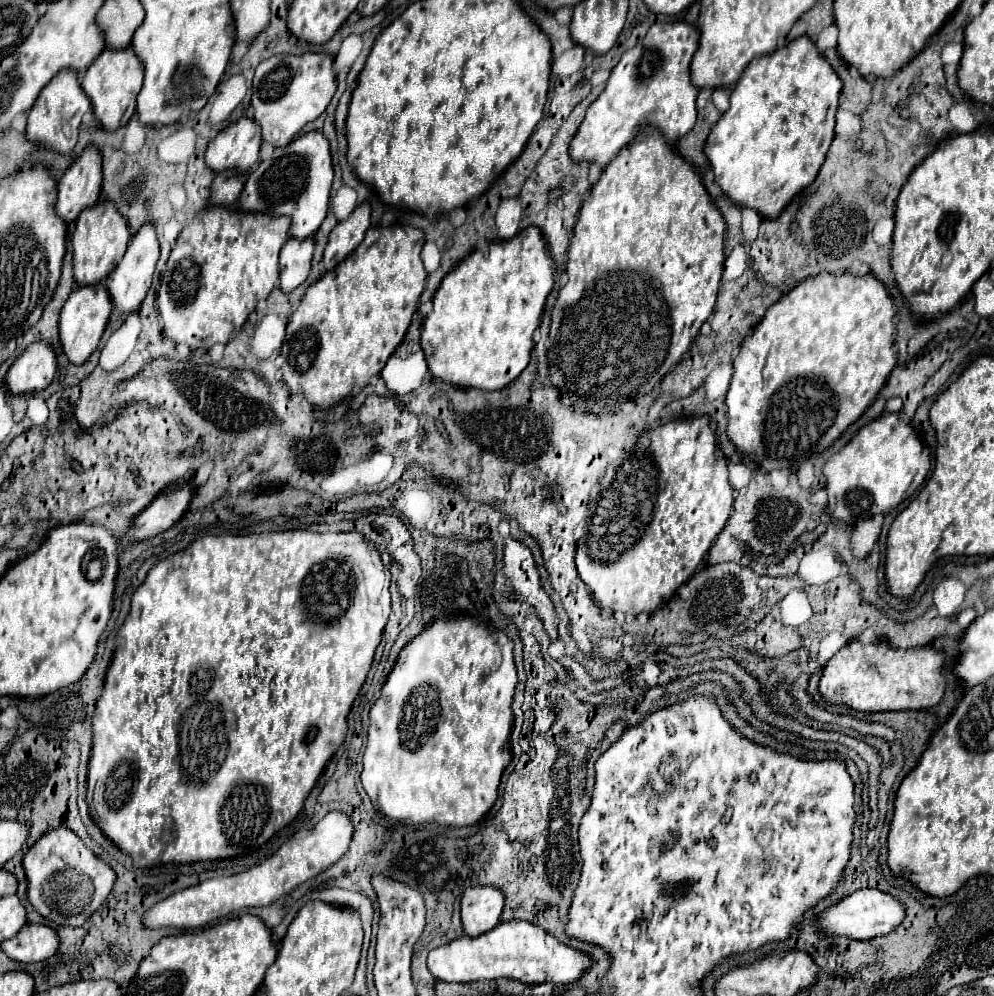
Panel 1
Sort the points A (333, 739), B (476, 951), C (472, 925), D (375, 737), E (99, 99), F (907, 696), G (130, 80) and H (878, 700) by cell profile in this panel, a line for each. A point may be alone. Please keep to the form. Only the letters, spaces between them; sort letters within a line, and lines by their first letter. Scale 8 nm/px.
A
B
C
D
E G
F H

